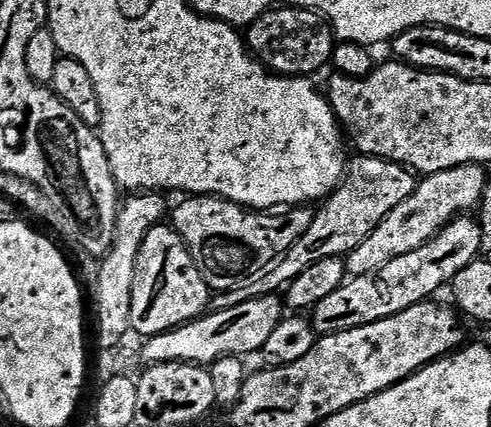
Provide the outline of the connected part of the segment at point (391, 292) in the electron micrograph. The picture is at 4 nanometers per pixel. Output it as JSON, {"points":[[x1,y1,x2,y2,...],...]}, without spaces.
{"points":[[446,227,423,247,407,255,397,256,384,267,366,276,353,277,338,287,333,294,318,303,312,310,311,322,318,334,338,333,367,323,390,318,401,310,422,304,444,284,450,284,459,273,462,260,453,241,452,228]]}

